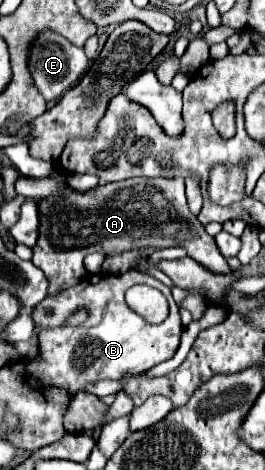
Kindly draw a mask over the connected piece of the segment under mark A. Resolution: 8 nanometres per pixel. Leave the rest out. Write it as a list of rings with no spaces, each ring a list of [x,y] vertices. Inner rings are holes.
[[[131,178],[97,186],[85,194],[69,190],[67,198],[43,198],[39,210],[43,210],[43,218],[39,246],[33,248],[33,264],[45,272],[49,294],[75,286],[85,274],[83,258],[99,250],[113,254],[141,246],[181,246],[209,270],[231,270],[219,252],[215,238],[209,236],[205,226],[187,210],[181,178]]]

